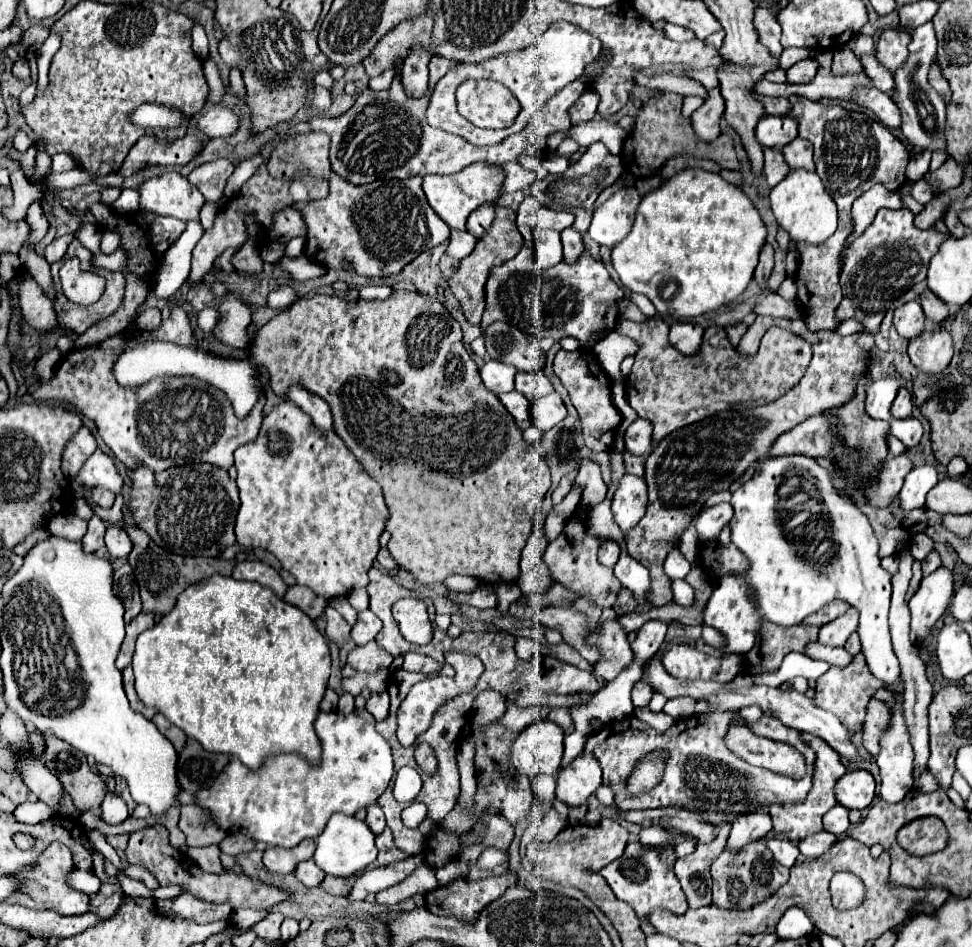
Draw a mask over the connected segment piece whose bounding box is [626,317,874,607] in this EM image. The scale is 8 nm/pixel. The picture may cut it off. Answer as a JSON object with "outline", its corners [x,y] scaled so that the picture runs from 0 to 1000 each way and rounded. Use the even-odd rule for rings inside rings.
{"outline":[[[778,335],[778,339],[761,358],[761,375],[776,375],[778,364],[782,360],[780,354],[786,354],[792,345],[811,347],[827,356],[835,364],[835,381],[825,402],[794,426],[780,428],[776,432],[741,434],[735,440],[702,451],[689,457],[679,468],[675,468],[671,478],[665,483],[663,506],[667,512],[667,535],[658,552],[644,563],[644,576],[648,588],[669,603],[669,624],[665,628],[665,635],[675,641],[691,635],[689,611],[681,603],[681,595],[687,582],[693,580],[691,569],[706,561],[706,556],[710,554],[714,544],[724,535],[730,523],[747,518],[776,487],[788,480],[792,470],[805,457],[813,455],[827,442],[846,436],[848,432],[866,428],[872,421],[877,421],[883,398],[887,396],[889,385],[895,383],[895,375],[899,371],[899,356],[895,352],[881,352],[872,356],[864,356],[860,350],[833,352],[823,337],[815,339]]]}

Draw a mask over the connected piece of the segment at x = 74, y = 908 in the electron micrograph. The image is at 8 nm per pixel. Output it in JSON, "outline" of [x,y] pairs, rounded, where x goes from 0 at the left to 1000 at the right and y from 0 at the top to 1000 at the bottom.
{"outline":[[[53,890],[49,897],[45,897],[39,903],[37,916],[29,916],[29,920],[23,920],[21,924],[14,924],[14,926],[21,930],[21,941],[31,945],[45,960],[58,962],[62,966],[84,966],[84,964],[91,964],[91,951],[93,949],[88,943],[78,941],[68,932],[68,924],[74,918],[76,918],[76,911],[74,911],[72,897],[64,890]]]}

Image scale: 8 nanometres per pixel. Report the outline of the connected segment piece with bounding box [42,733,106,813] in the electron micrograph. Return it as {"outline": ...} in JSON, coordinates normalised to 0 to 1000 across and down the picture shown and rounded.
{"outline":[[[47,774],[43,801],[45,808],[62,823],[66,835],[74,842],[76,852],[82,859],[103,852],[109,827],[103,823],[103,818],[93,814],[86,795]]]}

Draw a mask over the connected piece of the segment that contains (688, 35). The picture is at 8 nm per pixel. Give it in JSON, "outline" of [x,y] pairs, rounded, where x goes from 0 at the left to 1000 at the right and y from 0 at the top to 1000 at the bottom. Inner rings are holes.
{"outline":[[[683,26],[683,37],[689,37],[691,43],[710,43],[714,41],[716,37],[704,29],[698,29],[698,26]]]}

